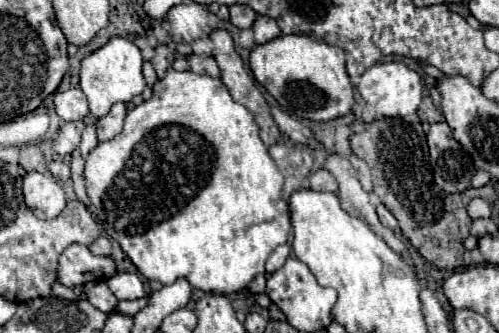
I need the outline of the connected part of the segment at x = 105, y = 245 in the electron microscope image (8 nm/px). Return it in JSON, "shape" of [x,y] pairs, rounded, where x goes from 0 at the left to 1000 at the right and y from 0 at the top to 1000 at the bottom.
{"shape":[[[198,709],[182,745],[178,745],[186,763],[198,763],[198,769],[222,769],[226,763],[226,745],[222,727],[210,715],[210,709]]]}

